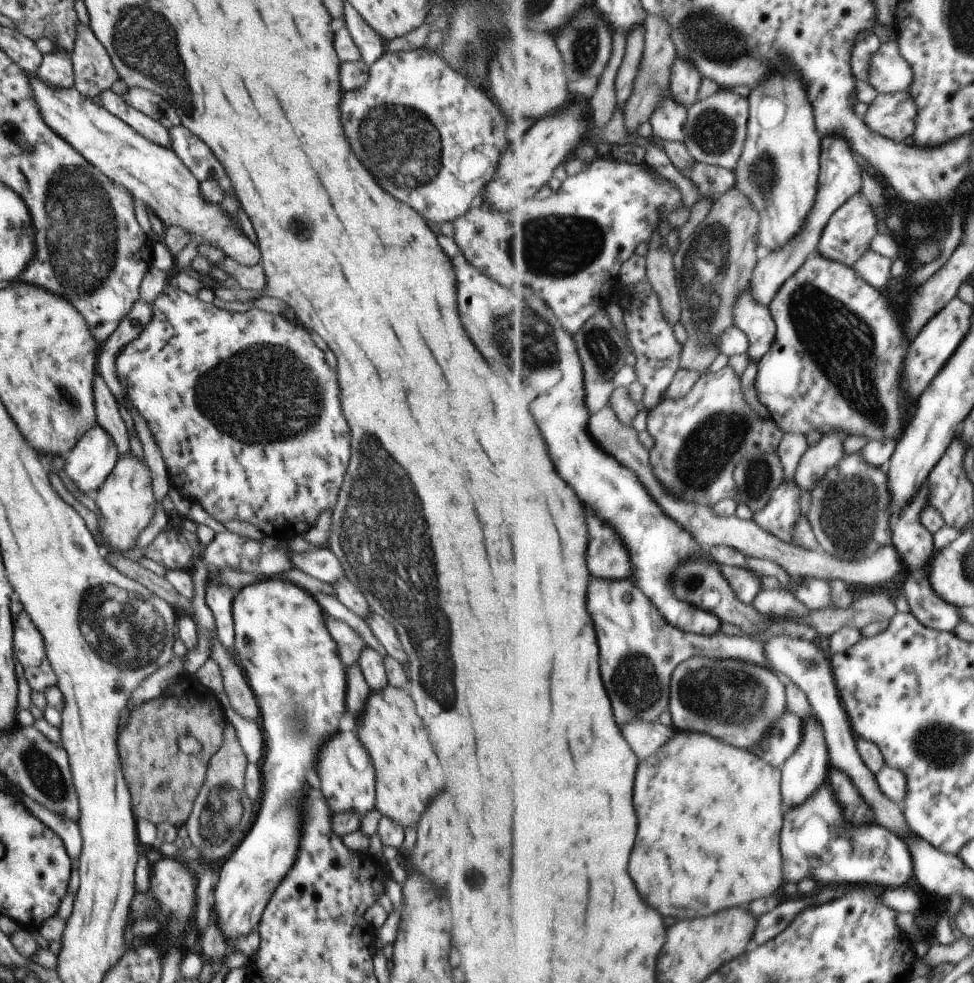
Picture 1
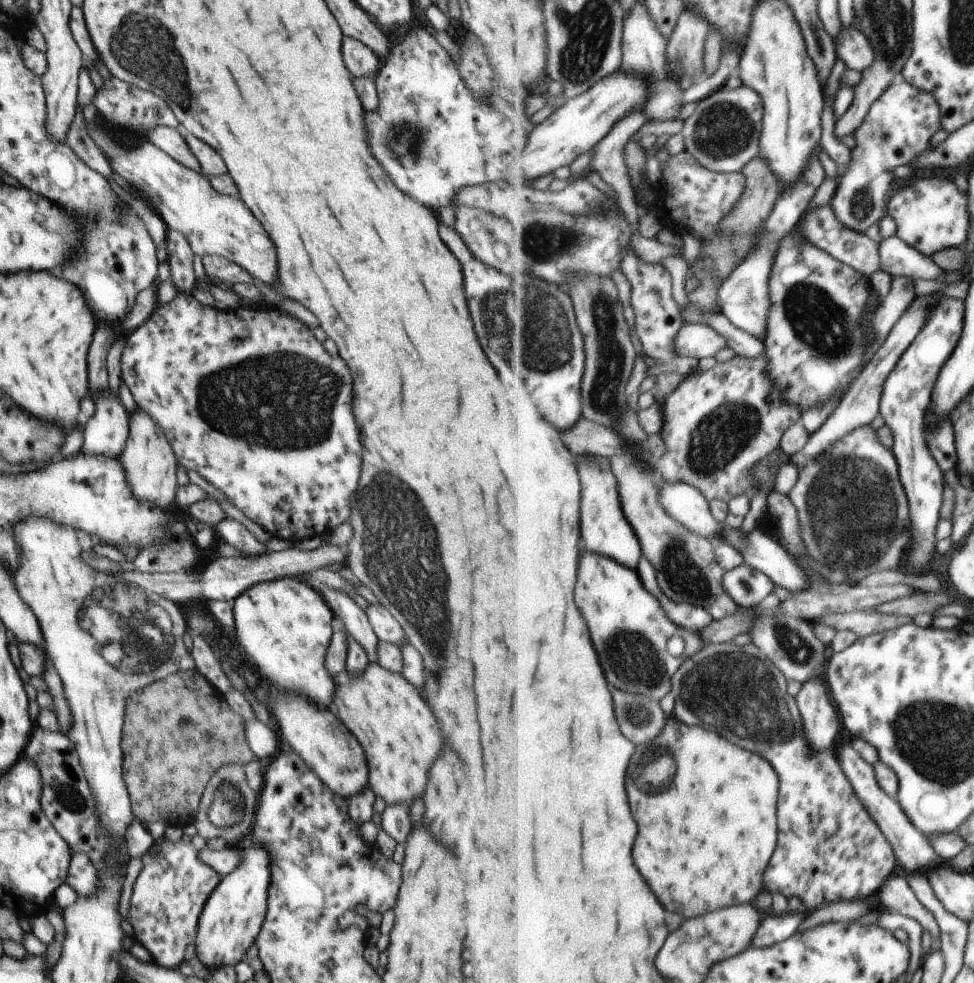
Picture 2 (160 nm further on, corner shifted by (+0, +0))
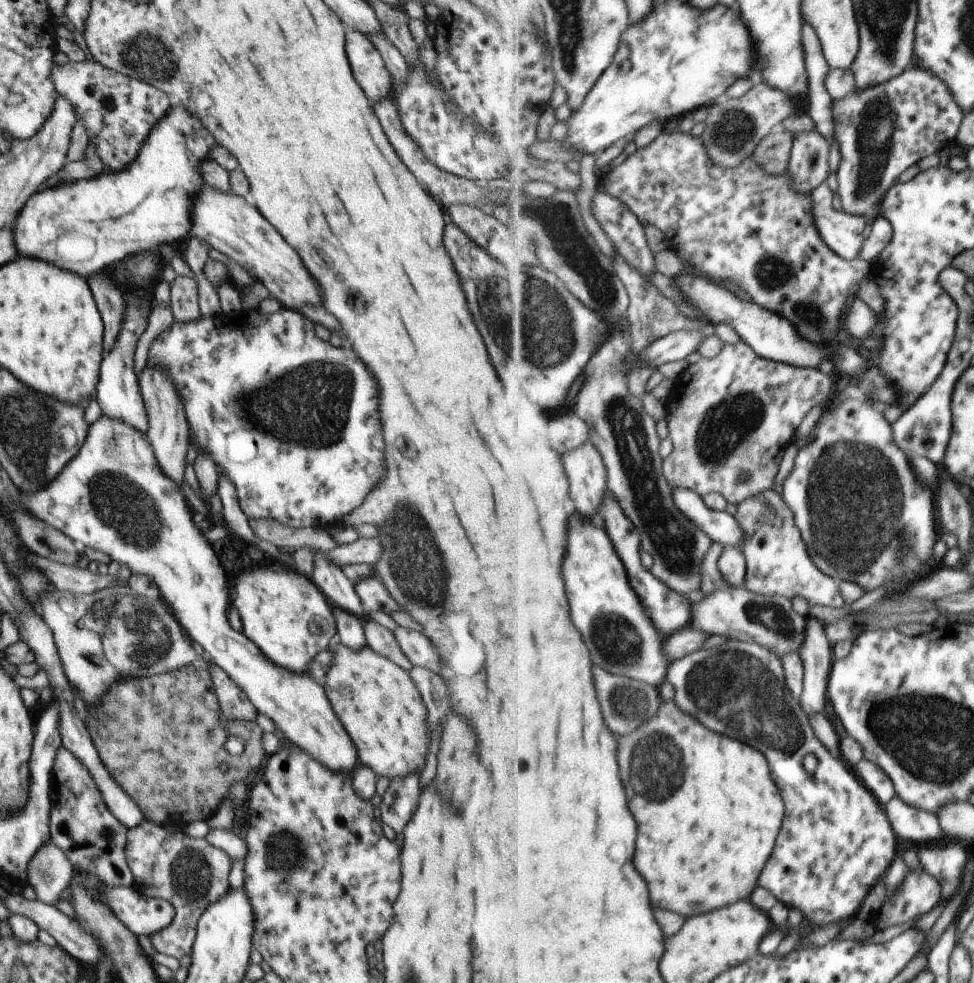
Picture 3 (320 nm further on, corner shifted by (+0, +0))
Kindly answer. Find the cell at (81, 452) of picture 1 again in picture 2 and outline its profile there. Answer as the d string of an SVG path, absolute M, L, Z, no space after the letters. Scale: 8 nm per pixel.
M109 388L92 396L94 414L83 428L81 452L119 455L128 437L130 419L119 397Z

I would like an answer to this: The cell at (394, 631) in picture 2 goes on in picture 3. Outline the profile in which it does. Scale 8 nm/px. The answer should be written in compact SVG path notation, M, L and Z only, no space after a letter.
M397 627L392 633L398 642L400 651L413 667L429 668L435 674L441 670L441 660L439 660L435 646L420 632L405 627Z

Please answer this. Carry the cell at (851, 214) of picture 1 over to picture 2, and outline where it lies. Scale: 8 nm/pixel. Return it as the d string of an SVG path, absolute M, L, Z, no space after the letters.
M903 79L897 80L873 103L871 109L854 132L856 145L852 152L852 159L843 175L839 175L839 184L831 202L839 220L856 231L866 232L873 225L879 224L887 214L887 194L895 180L895 170L901 164L909 164L920 157L930 147L933 134L942 129L942 110L936 96L931 91L920 89L913 83Z

